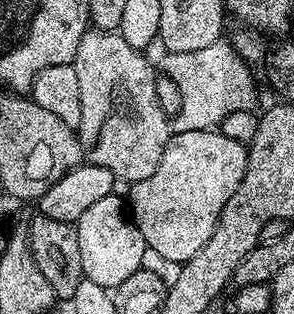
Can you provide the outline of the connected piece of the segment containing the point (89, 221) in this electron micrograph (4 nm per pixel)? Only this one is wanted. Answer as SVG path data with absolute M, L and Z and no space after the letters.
M113 194L94 202L94 206L90 206L86 210L86 214L82 214L82 218L76 221L74 225L78 234L78 254L82 254L84 279L97 283L98 286L107 290L117 288L122 282L126 282L126 278L130 278L130 274L134 274L139 268L145 267L146 264L146 260L144 260L146 245L142 234L126 215L125 201L123 204L118 196Z

